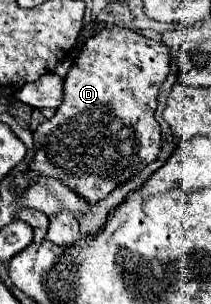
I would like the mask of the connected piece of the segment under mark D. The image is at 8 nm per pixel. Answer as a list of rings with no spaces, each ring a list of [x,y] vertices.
[[[106,26],[103,31],[87,39],[65,77],[61,107],[55,111],[53,119],[41,123],[33,133],[37,151],[29,171],[33,175],[57,177],[89,203],[97,203],[117,185],[125,183],[135,171],[141,171],[147,163],[155,161],[161,147],[161,135],[153,113],[157,109],[159,89],[169,75],[169,53],[171,49],[167,45],[147,39],[129,27]]]

